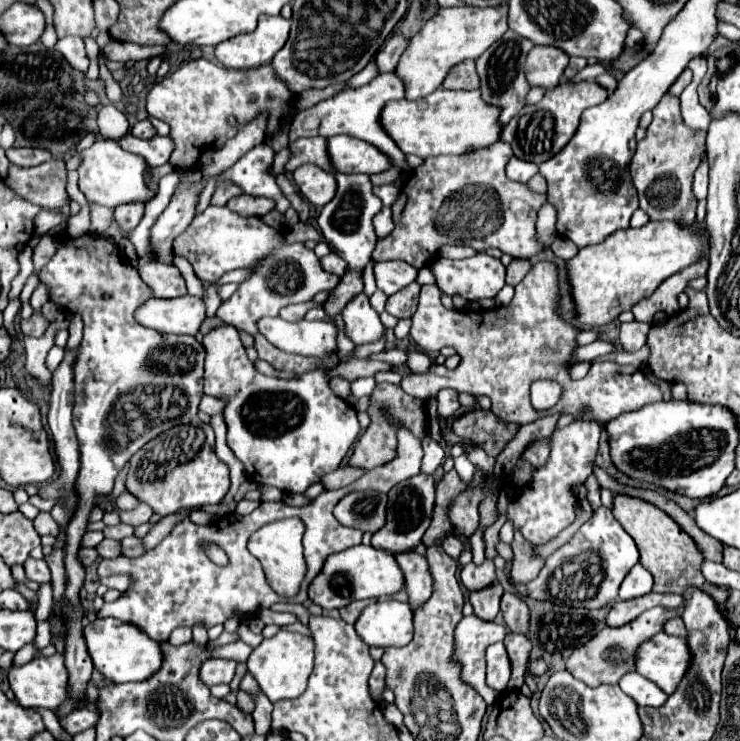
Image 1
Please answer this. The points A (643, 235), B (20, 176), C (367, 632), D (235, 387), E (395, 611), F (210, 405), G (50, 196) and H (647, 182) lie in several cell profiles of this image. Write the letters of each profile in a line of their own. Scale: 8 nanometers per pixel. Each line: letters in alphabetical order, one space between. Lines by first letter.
A
B G
C E
D
F
H

